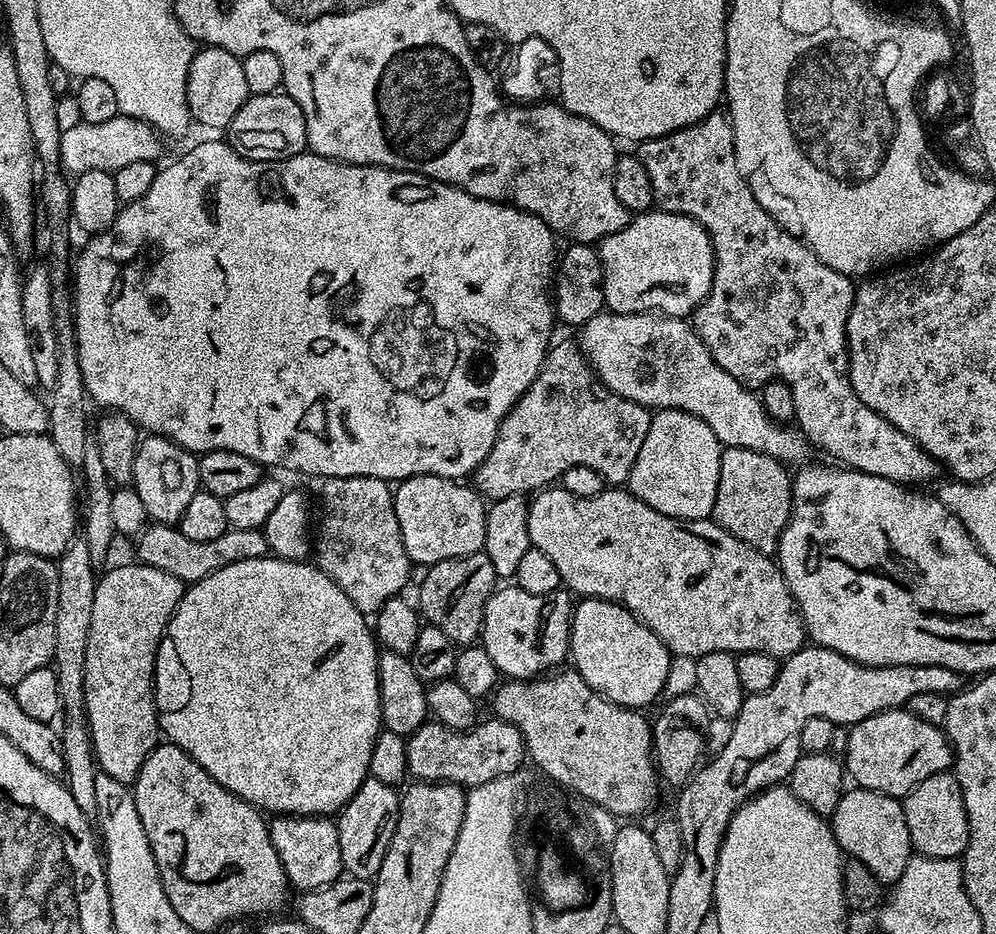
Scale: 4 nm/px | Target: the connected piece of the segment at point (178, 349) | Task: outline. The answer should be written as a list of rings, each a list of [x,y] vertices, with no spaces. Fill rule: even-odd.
[[[220,139],[220,140],[204,140],[204,141],[202,141],[202,142],[201,142],[201,144],[196,144],[196,145],[194,145],[194,146],[193,146],[193,148],[192,148],[192,149],[190,149],[190,150],[189,150],[189,152],[184,152],[184,153],[182,153],[182,154],[181,154],[181,156],[180,156],[180,157],[178,157],[178,158],[177,158],[177,160],[176,160],[176,161],[174,161],[174,162],[173,162],[173,164],[168,164],[168,165],[166,165],[166,166],[165,166],[165,168],[163,168],[163,167],[161,167],[161,168],[160,168],[160,169],[159,169],[159,171],[157,171],[157,173],[156,173],[156,177],[155,177],[155,178],[154,178],[154,183],[153,183],[153,184],[152,184],[152,185],[150,185],[150,190],[146,190],[146,194],[145,194],[145,195],[144,195],[144,196],[143,196],[143,197],[142,197],[142,198],[138,198],[138,199],[137,199],[137,200],[135,200],[135,201],[134,201],[134,202],[130,202],[130,203],[129,203],[129,204],[125,204],[125,205],[123,205],[123,207],[121,207],[121,209],[120,209],[120,213],[118,213],[118,215],[116,215],[116,217],[115,217],[115,218],[114,218],[114,222],[113,222],[113,223],[112,223],[112,224],[111,224],[111,226],[109,226],[109,227],[108,227],[108,228],[107,228],[107,229],[106,229],[106,231],[105,231],[105,232],[98,232],[98,233],[95,233],[95,235],[93,235],[93,236],[92,236],[92,237],[91,237],[91,239],[89,239],[89,240],[92,240],[92,241],[90,241],[90,242],[89,242],[89,244],[88,244],[88,245],[86,245],[86,246],[85,246],[85,248],[84,248],[84,249],[82,249],[82,250],[81,250],[81,252],[80,252],[80,257],[78,257],[78,258],[77,258],[77,260],[76,260],[76,257],[75,257],[75,260],[74,260],[74,323],[75,323],[75,325],[76,325],[76,349],[77,349],[77,350],[78,350],[78,354],[79,354],[79,355],[80,355],[80,369],[81,369],[81,370],[82,370],[82,378],[83,378],[83,379],[84,379],[84,388],[85,388],[85,389],[86,389],[86,390],[87,390],[87,392],[88,392],[88,394],[89,394],[89,397],[90,397],[90,400],[91,400],[91,403],[92,403],[92,404],[93,404],[93,405],[96,405],[96,404],[101,404],[101,406],[102,406],[102,407],[101,407],[101,409],[104,409],[104,410],[111,410],[111,411],[114,411],[114,412],[121,412],[121,414],[122,414],[122,415],[124,415],[124,416],[125,416],[125,417],[126,417],[126,418],[130,418],[130,419],[131,419],[131,420],[132,420],[132,421],[134,421],[134,422],[135,422],[135,424],[136,424],[136,426],[137,426],[137,428],[139,428],[139,429],[141,429],[141,430],[143,430],[143,431],[144,431],[144,432],[145,432],[145,433],[148,433],[148,434],[151,434],[151,435],[153,435],[153,436],[164,436],[164,437],[166,437],[166,439],[168,439],[168,440],[172,440],[172,441],[174,441],[174,443],[175,443],[175,444],[177,444],[177,445],[178,445],[178,446],[182,446],[182,447],[183,447],[183,448],[185,448],[185,449],[186,449],[186,451],[187,451],[187,452],[191,452],[191,453],[193,453],[193,454],[203,454],[203,453],[205,453],[205,452],[213,452],[213,451],[214,451],[214,450],[226,450],[226,451],[227,451],[227,452],[233,452],[233,453],[234,453],[234,454],[246,454],[246,458],[250,458],[250,459],[251,459],[251,460],[255,460],[255,461],[256,461],[256,463],[257,463],[257,464],[259,464],[259,465],[261,465],[261,466],[267,466],[267,464],[277,464],[277,466],[278,466],[278,467],[280,467],[280,468],[289,468],[289,470],[290,470],[290,471],[292,471],[292,472],[305,472],[305,474],[306,474],[306,475],[308,475],[308,476],[320,476],[320,477],[319,477],[319,478],[327,478],[327,477],[334,477],[334,476],[346,476],[346,477],[349,477],[349,476],[369,476],[369,477],[370,477],[370,478],[376,478],[376,479],[382,479],[382,480],[385,480],[385,481],[387,481],[387,482],[399,482],[399,481],[402,481],[402,480],[409,480],[409,479],[410,479],[410,477],[412,477],[412,476],[441,476],[441,477],[442,477],[442,478],[446,478],[446,479],[447,479],[447,480],[459,480],[459,481],[463,481],[463,480],[464,480],[464,479],[465,479],[465,478],[468,478],[468,477],[471,477],[471,476],[472,476],[472,475],[473,475],[473,473],[475,473],[475,471],[476,471],[476,468],[477,468],[477,466],[479,466],[479,465],[480,465],[480,463],[481,463],[481,462],[483,462],[483,461],[484,461],[484,459],[485,459],[485,458],[486,458],[486,454],[490,454],[490,450],[491,450],[491,449],[492,449],[492,447],[493,447],[493,446],[494,446],[494,442],[495,442],[495,441],[496,441],[496,435],[497,435],[497,434],[498,434],[498,432],[499,432],[499,430],[500,430],[500,423],[502,423],[502,422],[503,422],[503,420],[504,420],[504,415],[505,415],[505,414],[507,414],[507,412],[508,412],[508,411],[509,411],[509,410],[510,410],[510,409],[512,409],[512,408],[513,408],[513,407],[514,407],[514,406],[515,406],[515,405],[516,405],[516,403],[518,403],[518,402],[519,402],[519,400],[520,400],[520,399],[521,399],[521,398],[522,398],[522,394],[526,394],[526,390],[527,390],[527,389],[528,389],[528,388],[529,388],[529,386],[531,386],[531,384],[532,384],[532,383],[533,383],[533,382],[534,382],[534,380],[535,380],[535,379],[536,379],[536,378],[538,378],[538,374],[539,374],[539,373],[540,373],[540,367],[542,367],[542,365],[544,365],[544,357],[545,357],[545,356],[547,356],[547,355],[548,355],[548,349],[549,349],[549,347],[550,347],[550,345],[551,345],[551,344],[552,344],[552,343],[553,343],[553,340],[554,340],[554,337],[552,337],[552,320],[553,320],[553,321],[554,321],[554,300],[553,300],[553,297],[552,297],[552,296],[551,296],[551,295],[550,295],[550,289],[551,289],[551,288],[552,288],[552,287],[553,287],[553,284],[554,284],[554,277],[555,277],[555,275],[556,275],[556,273],[557,273],[557,271],[558,271],[558,248],[557,248],[557,252],[556,252],[556,243],[558,243],[558,240],[557,240],[557,237],[556,237],[556,236],[555,236],[555,235],[554,235],[554,233],[553,233],[553,231],[552,231],[552,229],[551,229],[551,228],[548,228],[548,227],[547,227],[547,226],[546,226],[546,222],[542,222],[542,218],[538,218],[538,217],[537,217],[537,216],[535,216],[535,215],[534,215],[534,214],[530,214],[530,213],[529,213],[529,212],[524,212],[524,211],[522,211],[522,210],[521,210],[521,209],[520,209],[520,208],[514,208],[514,207],[512,207],[512,205],[511,205],[511,204],[499,204],[499,203],[498,203],[498,201],[497,201],[497,200],[483,200],[483,199],[482,199],[482,198],[478,198],[478,197],[477,197],[477,196],[475,196],[475,195],[474,195],[474,194],[466,194],[466,190],[462,190],[462,189],[461,189],[461,188],[455,188],[455,186],[453,186],[453,184],[447,184],[447,183],[446,183],[446,182],[438,182],[438,181],[437,181],[437,180],[432,180],[432,179],[430,179],[430,178],[429,178],[429,177],[428,177],[428,176],[424,176],[424,175],[423,175],[423,174],[422,174],[422,173],[421,173],[421,172],[399,172],[399,171],[398,171],[398,170],[394,170],[394,169],[393,169],[393,168],[374,168],[374,167],[372,167],[372,165],[370,165],[370,164],[342,164],[342,163],[340,163],[340,161],[339,161],[339,160],[331,160],[331,159],[330,159],[330,158],[326,158],[326,157],[325,157],[325,156],[317,156],[317,155],[316,155],[316,153],[315,153],[315,152],[313,152],[313,151],[311,151],[311,150],[305,150],[305,151],[303,151],[303,152],[300,152],[300,153],[299,153],[299,154],[297,154],[297,155],[296,155],[296,156],[291,156],[291,157],[290,157],[290,158],[286,158],[286,159],[285,159],[285,160],[251,160],[251,159],[250,159],[250,158],[246,158],[246,157],[245,157],[245,156],[243,156],[243,155],[242,155],[242,154],[238,154],[238,153],[237,153],[237,152],[235,152],[235,150],[234,150],[234,149],[232,149],[232,145],[231,145],[231,144],[229,144],[229,143],[227,143],[227,142],[225,142],[225,141],[224,141],[224,140],[223,140],[223,139]]]

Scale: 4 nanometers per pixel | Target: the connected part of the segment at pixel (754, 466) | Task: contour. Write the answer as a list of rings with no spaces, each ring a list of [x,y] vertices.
[[[724,448],[718,470],[717,497],[711,515],[716,523],[763,556],[775,557],[780,535],[792,513],[792,476],[780,461],[749,448]]]

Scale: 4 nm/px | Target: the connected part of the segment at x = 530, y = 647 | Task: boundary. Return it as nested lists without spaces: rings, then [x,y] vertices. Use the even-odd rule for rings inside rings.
[[[515,586],[497,587],[486,602],[482,646],[501,674],[514,680],[531,680],[569,659],[574,604],[568,599],[569,593],[564,590],[539,596]]]

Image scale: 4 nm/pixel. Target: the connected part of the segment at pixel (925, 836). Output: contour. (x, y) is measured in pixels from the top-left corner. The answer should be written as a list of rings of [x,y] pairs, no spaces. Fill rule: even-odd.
[[[951,771],[939,772],[926,778],[926,782],[918,782],[902,803],[910,842],[919,855],[951,860],[963,857],[968,845],[968,819],[960,784]]]

